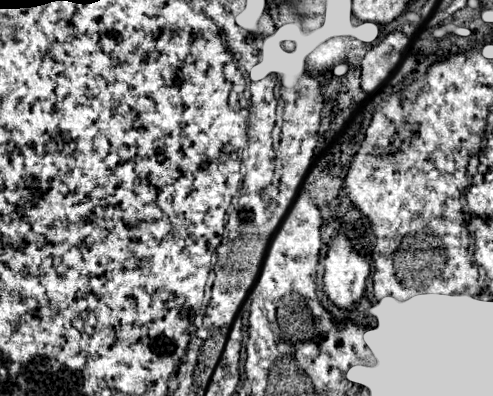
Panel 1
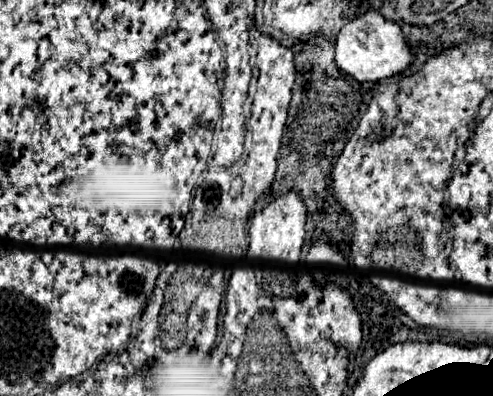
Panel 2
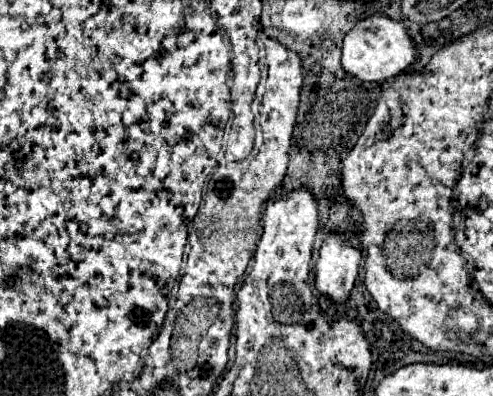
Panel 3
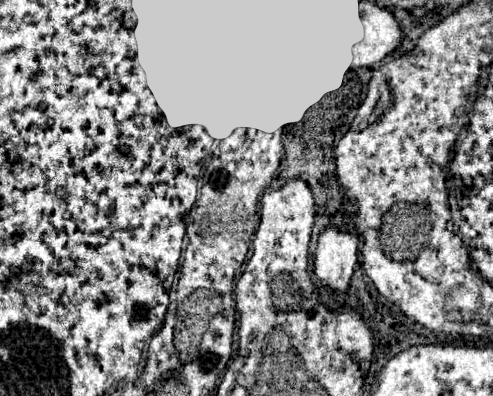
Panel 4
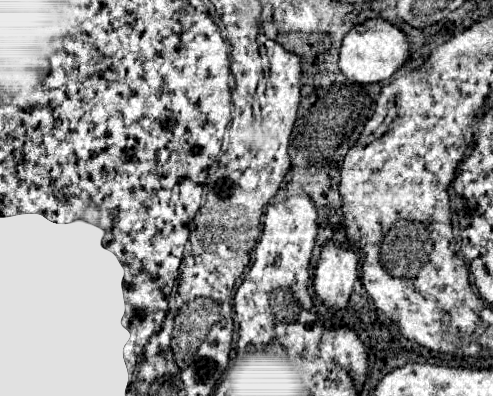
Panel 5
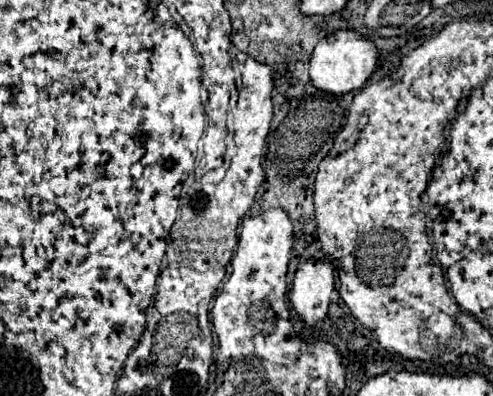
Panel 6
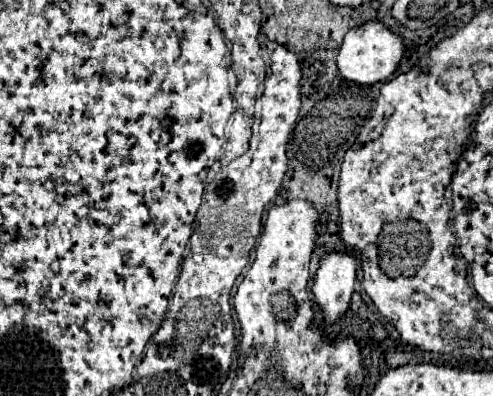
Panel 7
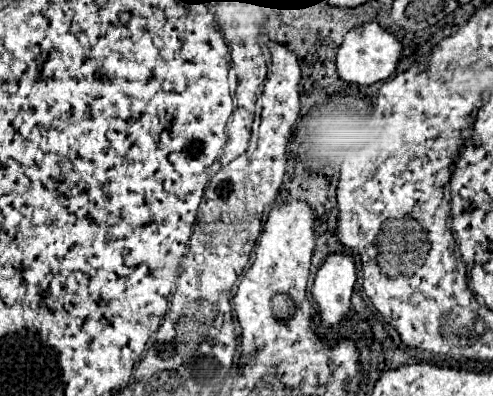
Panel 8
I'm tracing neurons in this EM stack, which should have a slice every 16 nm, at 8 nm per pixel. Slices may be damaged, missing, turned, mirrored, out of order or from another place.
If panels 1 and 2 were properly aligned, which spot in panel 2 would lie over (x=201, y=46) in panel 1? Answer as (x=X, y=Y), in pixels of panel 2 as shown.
(x=182, y=16)

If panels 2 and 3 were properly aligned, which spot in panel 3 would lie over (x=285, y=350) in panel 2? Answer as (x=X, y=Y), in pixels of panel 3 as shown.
(x=296, y=374)

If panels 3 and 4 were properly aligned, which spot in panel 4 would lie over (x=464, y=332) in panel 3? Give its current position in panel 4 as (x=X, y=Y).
(x=466, y=312)

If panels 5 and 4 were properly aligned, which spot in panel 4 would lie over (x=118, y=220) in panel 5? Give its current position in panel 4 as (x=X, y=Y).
(x=115, y=216)

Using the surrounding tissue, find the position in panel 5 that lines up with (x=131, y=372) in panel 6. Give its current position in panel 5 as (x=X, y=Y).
(x=152, y=357)

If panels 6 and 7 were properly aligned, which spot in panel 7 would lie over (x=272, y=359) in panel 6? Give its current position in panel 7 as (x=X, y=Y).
(x=293, y=348)

